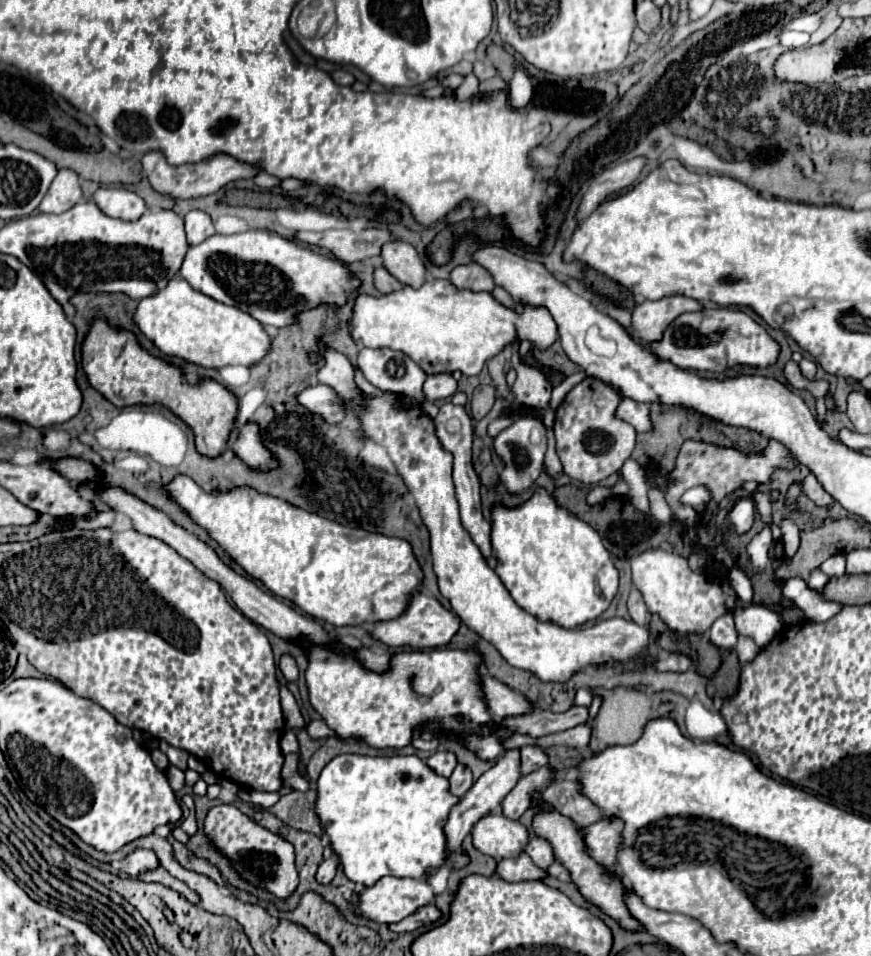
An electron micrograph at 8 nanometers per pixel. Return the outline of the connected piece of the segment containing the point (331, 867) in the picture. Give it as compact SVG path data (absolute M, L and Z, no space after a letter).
M336 855L330 857L330 859L326 859L326 861L322 861L322 865L320 865L318 871L316 871L316 881L318 881L320 885L330 885L332 879L334 879L334 875L336 875L336 867L338 867Z

